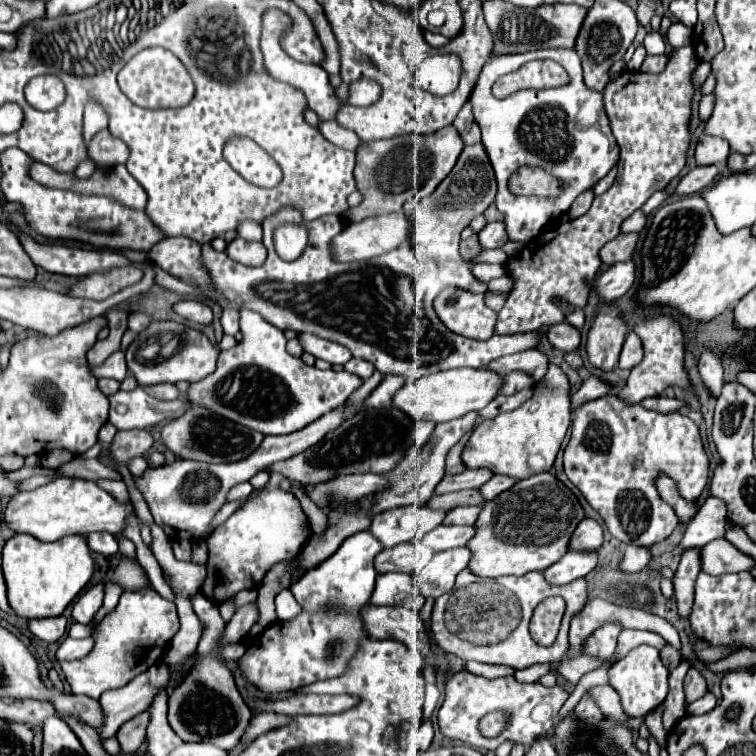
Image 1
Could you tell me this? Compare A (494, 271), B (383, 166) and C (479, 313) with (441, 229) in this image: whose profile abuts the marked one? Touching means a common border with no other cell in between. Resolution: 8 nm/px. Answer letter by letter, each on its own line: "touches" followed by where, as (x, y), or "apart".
A: touches (474, 276)
B: touches (447, 175)
C: touches (466, 290)

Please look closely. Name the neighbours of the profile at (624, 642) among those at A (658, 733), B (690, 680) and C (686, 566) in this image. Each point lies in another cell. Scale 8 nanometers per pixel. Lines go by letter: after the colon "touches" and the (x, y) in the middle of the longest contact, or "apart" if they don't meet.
A: apart
B: apart
C: apart

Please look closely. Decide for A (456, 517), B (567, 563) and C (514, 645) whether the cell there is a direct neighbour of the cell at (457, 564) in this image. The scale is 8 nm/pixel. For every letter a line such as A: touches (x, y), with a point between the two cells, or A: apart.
A: apart
B: apart
C: touches (453, 585)

